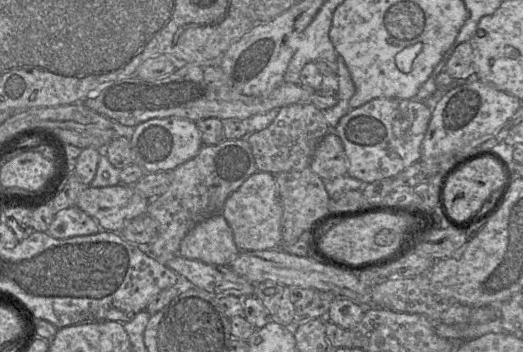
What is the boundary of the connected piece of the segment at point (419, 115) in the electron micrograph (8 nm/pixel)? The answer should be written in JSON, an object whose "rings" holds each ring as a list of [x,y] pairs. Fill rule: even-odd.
{"rings":[[[376,98],[349,110],[333,129],[344,145],[347,156],[347,175],[365,183],[372,183],[394,177],[418,161],[422,156],[421,144],[431,115],[432,105],[418,99]]]}

